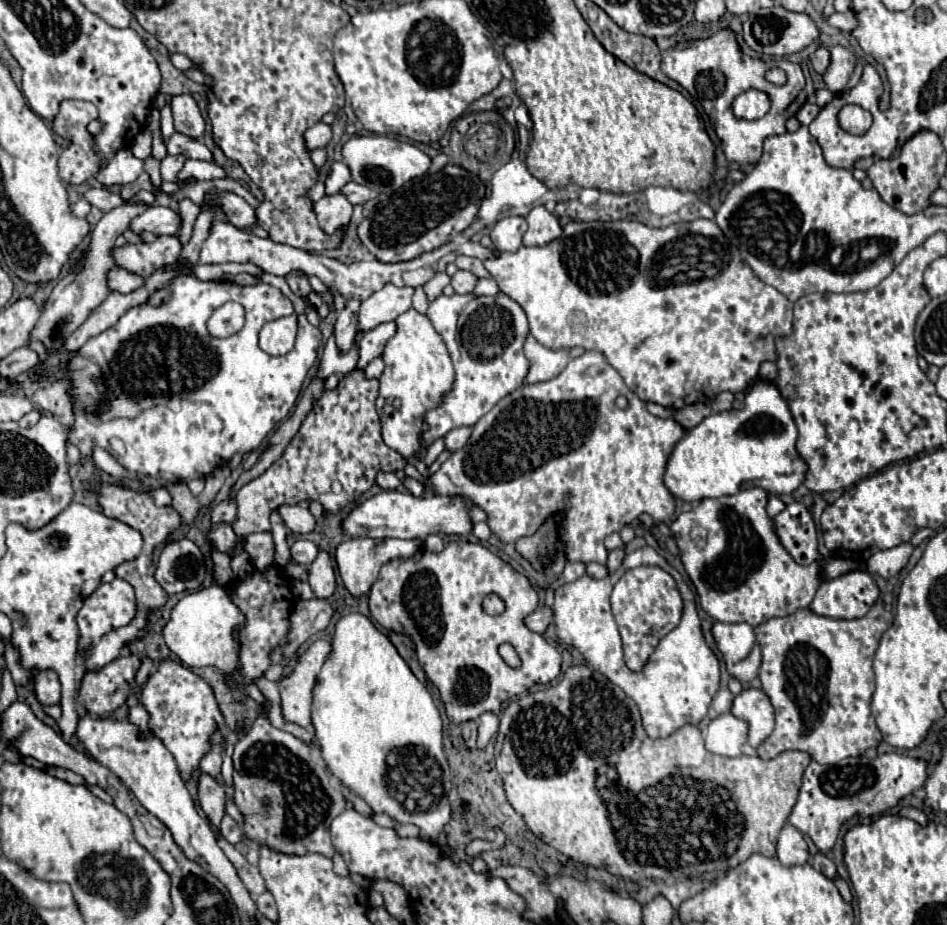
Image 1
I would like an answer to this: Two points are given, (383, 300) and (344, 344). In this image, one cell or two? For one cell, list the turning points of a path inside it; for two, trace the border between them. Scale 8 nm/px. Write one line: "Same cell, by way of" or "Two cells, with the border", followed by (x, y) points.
Two cells, with the border (358, 333), (356, 331), (356, 319), (358, 317), (360, 303)

